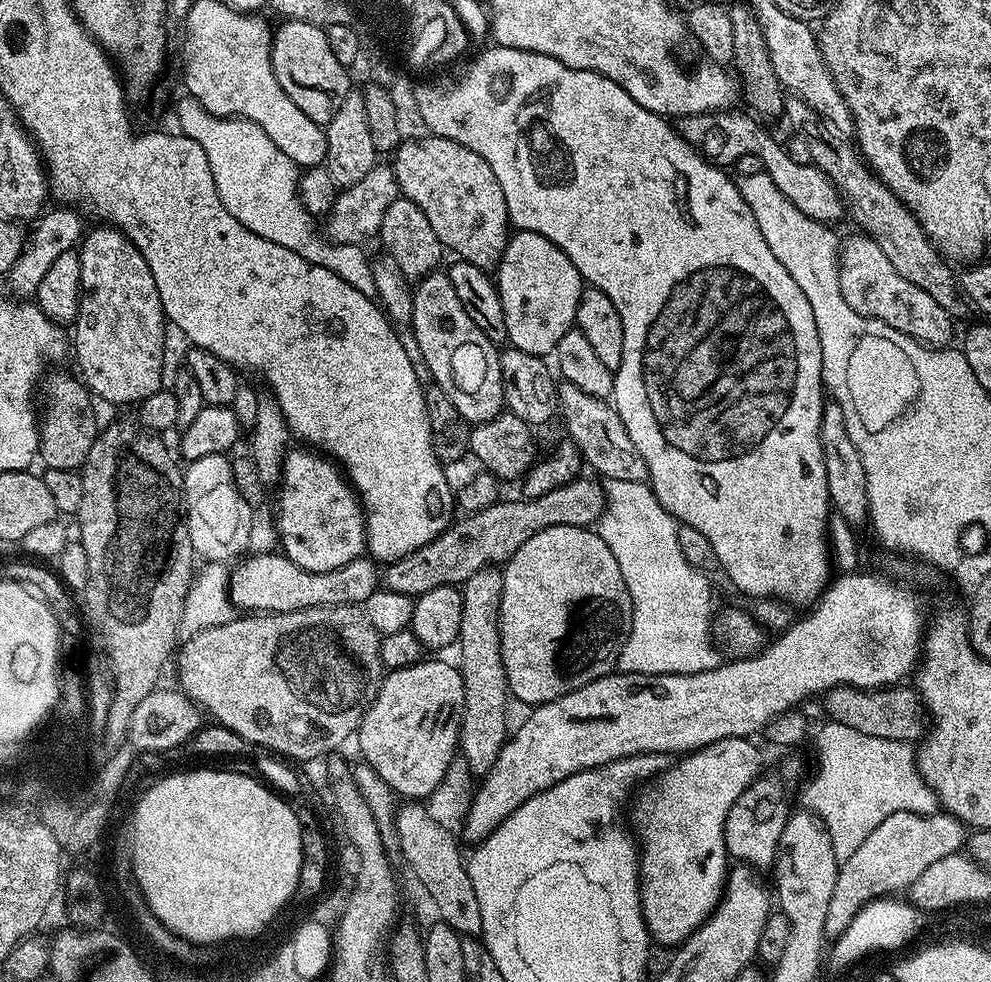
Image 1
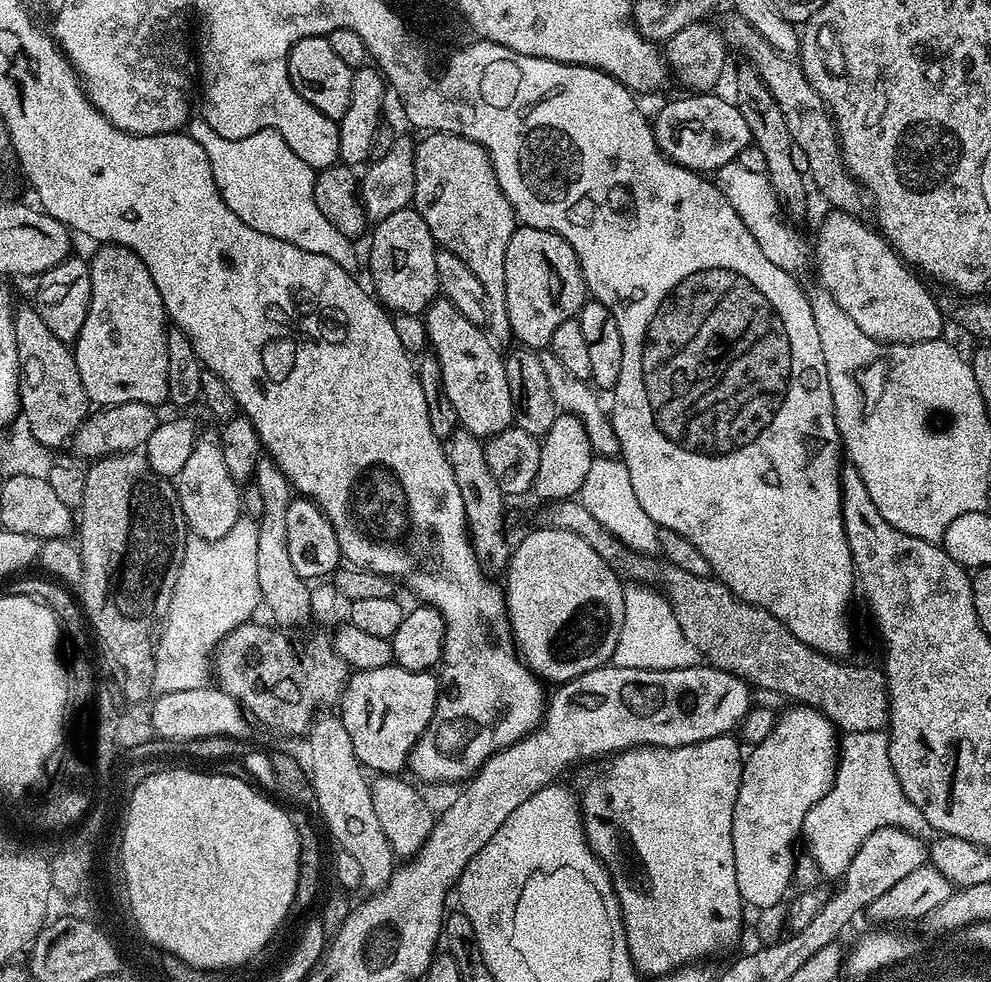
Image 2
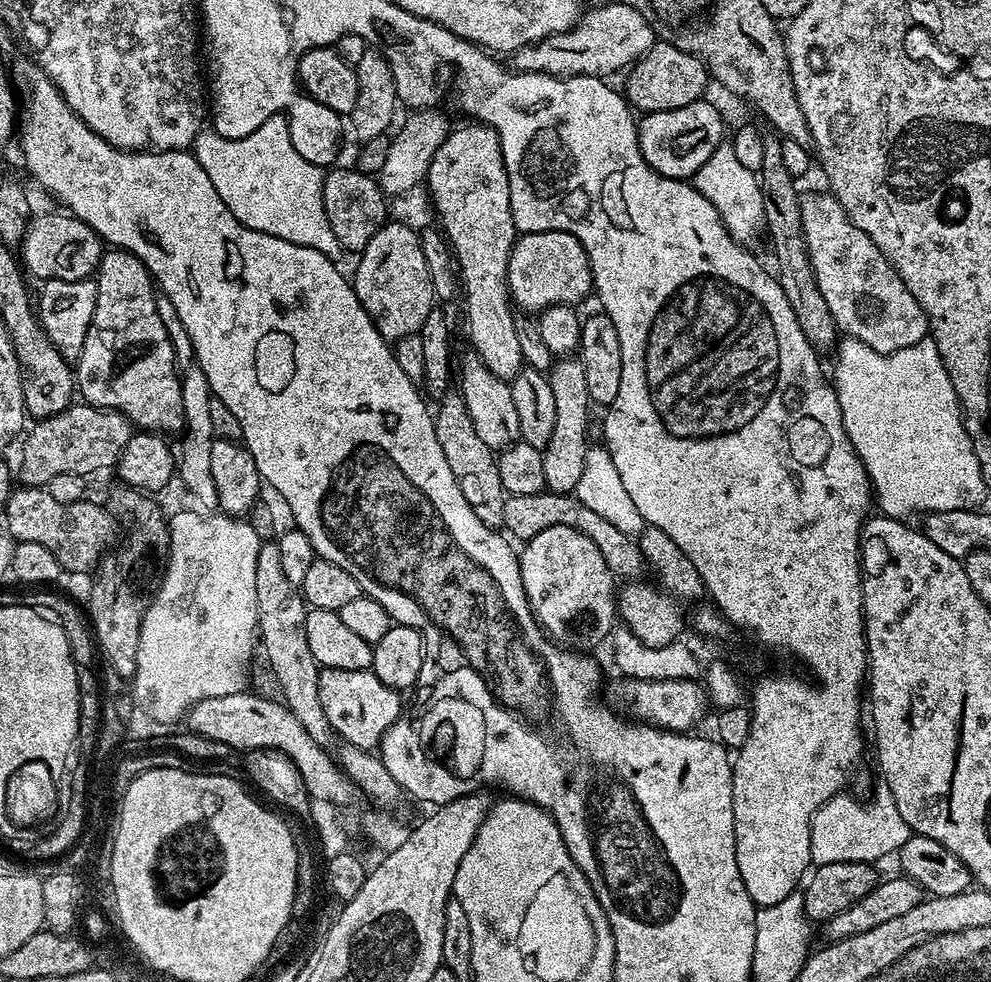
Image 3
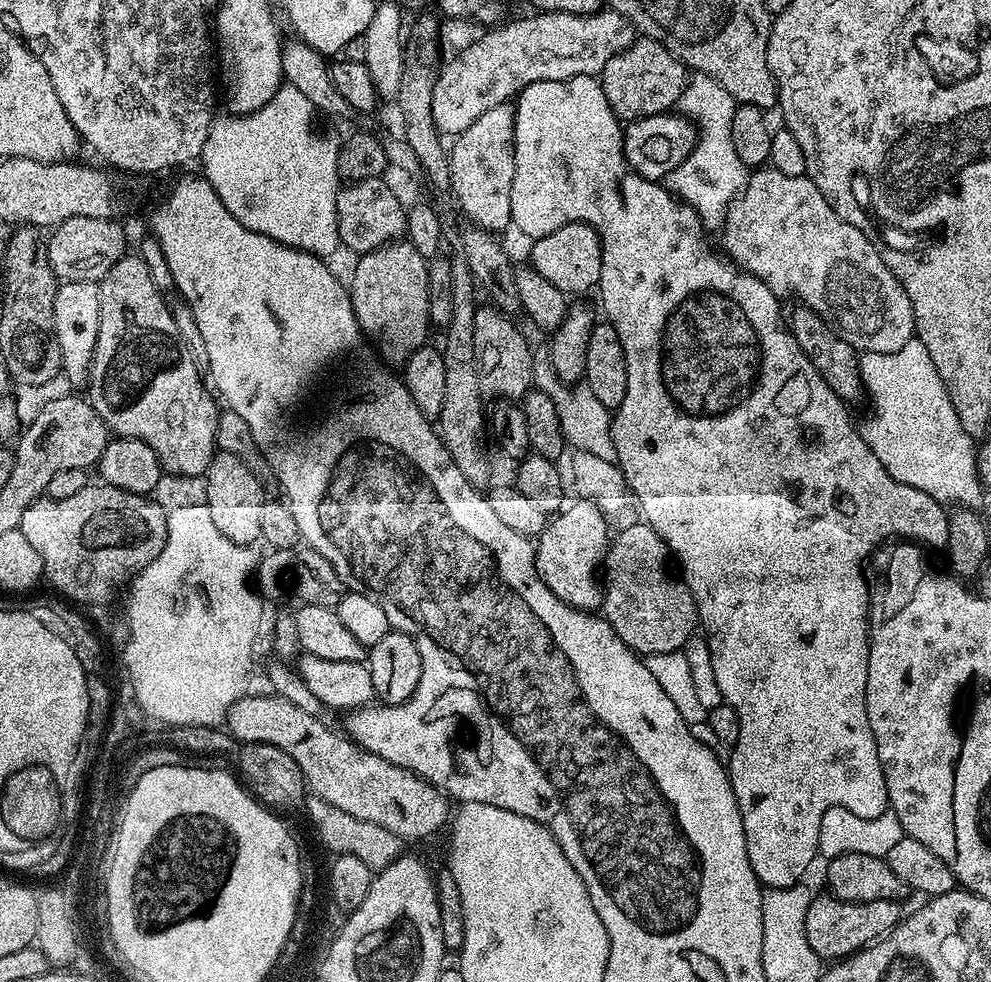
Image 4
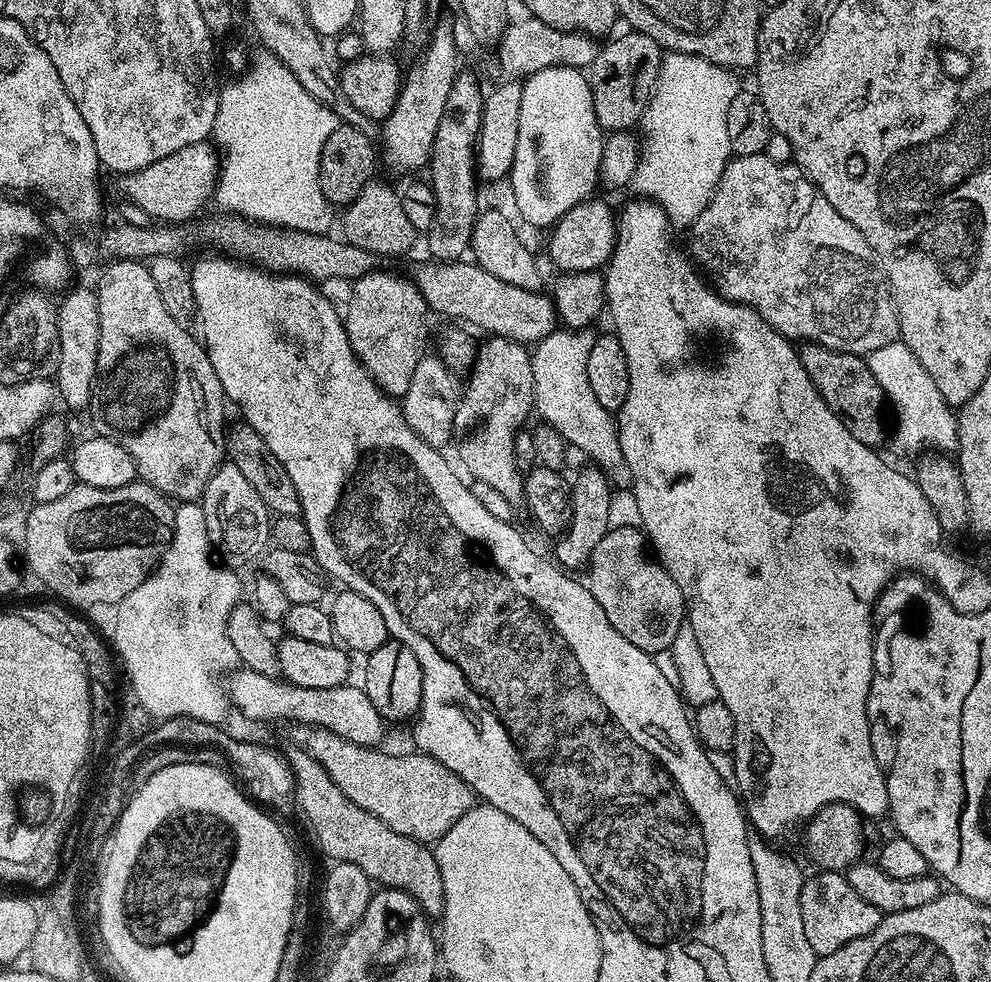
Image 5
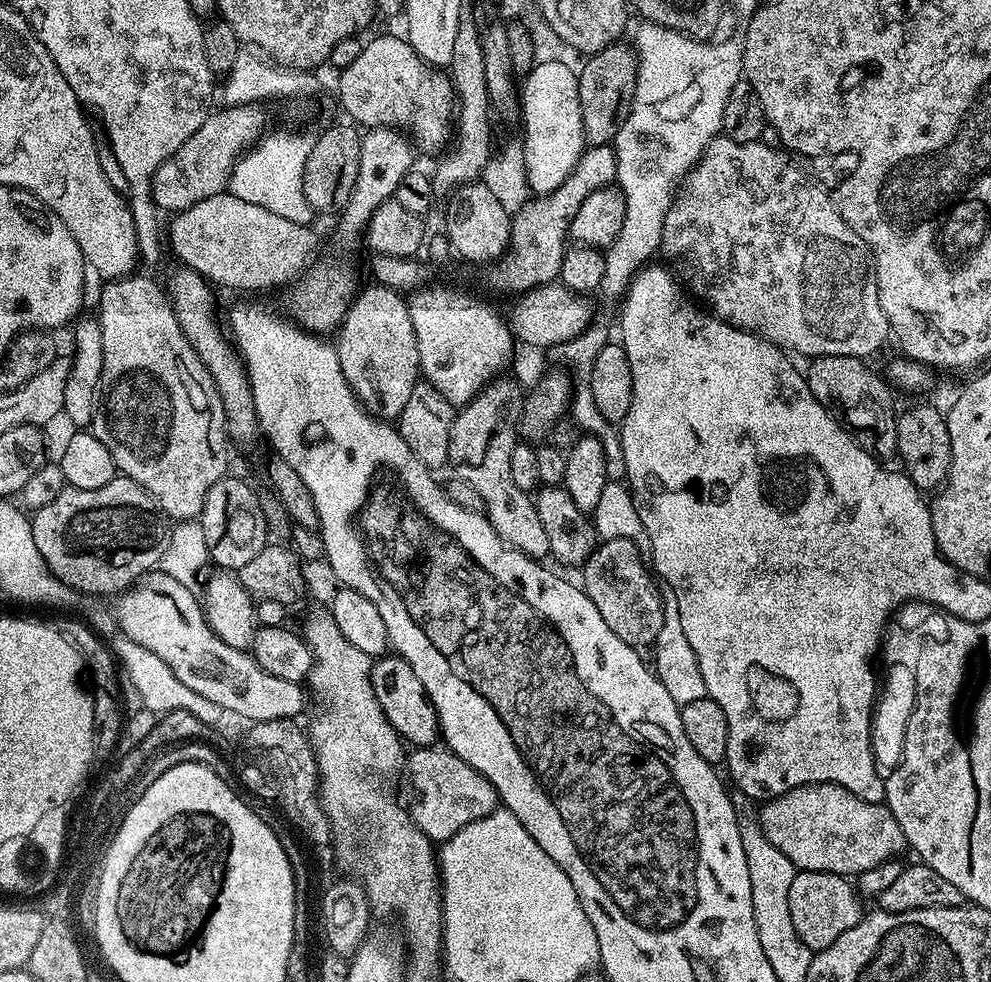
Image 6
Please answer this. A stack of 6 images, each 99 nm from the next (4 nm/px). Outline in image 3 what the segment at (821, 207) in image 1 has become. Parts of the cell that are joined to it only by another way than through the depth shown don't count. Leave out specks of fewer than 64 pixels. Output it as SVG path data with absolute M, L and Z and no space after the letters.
M708 98L690 102L690 106L678 106L678 110L662 110L641 115L636 129L638 130L638 146L642 150L644 161L658 174L675 180L688 180L695 177L696 171L714 154L716 147L725 143L726 140L724 116L708 101Z

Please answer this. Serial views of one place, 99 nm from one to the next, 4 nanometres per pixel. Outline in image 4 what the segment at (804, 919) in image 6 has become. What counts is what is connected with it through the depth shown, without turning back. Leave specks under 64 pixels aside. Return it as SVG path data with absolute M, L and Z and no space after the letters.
M813 895L810 910L806 910L806 938L810 938L810 947L818 954L821 961L835 962L868 947L874 940L879 940L892 931L902 919L901 905L894 900L875 900L851 904L848 900L839 900L834 895Z

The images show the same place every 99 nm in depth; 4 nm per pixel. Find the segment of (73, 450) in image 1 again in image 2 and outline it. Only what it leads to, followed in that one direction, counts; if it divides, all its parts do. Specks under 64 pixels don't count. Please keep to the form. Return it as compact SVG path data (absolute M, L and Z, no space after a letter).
M17 307L13 318L20 359L20 412L30 422L34 438L49 450L73 443L73 436L90 415L90 401L78 374L75 351L42 322L35 307Z

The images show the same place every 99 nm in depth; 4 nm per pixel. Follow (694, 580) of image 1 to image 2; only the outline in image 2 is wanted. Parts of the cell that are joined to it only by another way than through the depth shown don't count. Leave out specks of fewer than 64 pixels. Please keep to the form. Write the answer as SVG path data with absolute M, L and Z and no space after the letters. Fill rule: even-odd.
M599 455L593 458L578 499L602 526L606 526L611 536L617 536L626 547L641 554L657 551L658 526L638 503L638 494L634 494L634 486L630 486L630 470L626 470L623 460ZM632 582L624 589L624 601L626 602L626 618L622 622L622 634L618 634L618 646L614 646L614 654L611 663L623 668L641 668L642 670L678 670L679 668L695 668L701 655L698 649L690 646L690 642L684 637L682 626L678 624L678 618L672 612L672 603L668 601L663 591L657 590L647 583Z

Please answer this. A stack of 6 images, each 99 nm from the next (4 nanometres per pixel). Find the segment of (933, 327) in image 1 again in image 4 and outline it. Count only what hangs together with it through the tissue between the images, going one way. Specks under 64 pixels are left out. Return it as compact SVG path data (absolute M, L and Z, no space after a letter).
M771 166L753 171L744 191L729 207L722 235L723 251L732 263L758 277L777 297L797 296L803 307L818 313L843 340L861 353L894 354L894 350L902 350L906 342L914 339L914 310L906 290L886 262L882 262L866 234L842 219L807 175L787 177Z

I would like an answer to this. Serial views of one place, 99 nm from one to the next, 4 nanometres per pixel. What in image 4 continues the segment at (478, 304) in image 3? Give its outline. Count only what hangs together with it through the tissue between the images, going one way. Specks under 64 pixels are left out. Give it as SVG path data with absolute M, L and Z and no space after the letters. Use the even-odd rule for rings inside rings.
M511 103L499 104L490 106L486 114L470 122L470 126L451 141L447 155L452 192L459 211L468 215L468 220L479 228L497 230L512 224L510 194L514 182L515 129L515 107ZM495 306L477 307L474 314L474 354L480 390L485 397L497 396L500 402L516 402L533 387L534 353L528 340L511 324L509 317Z

